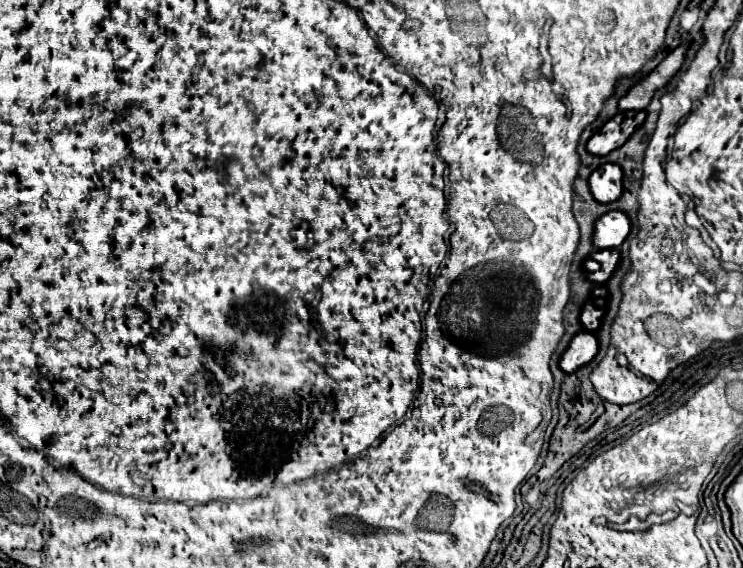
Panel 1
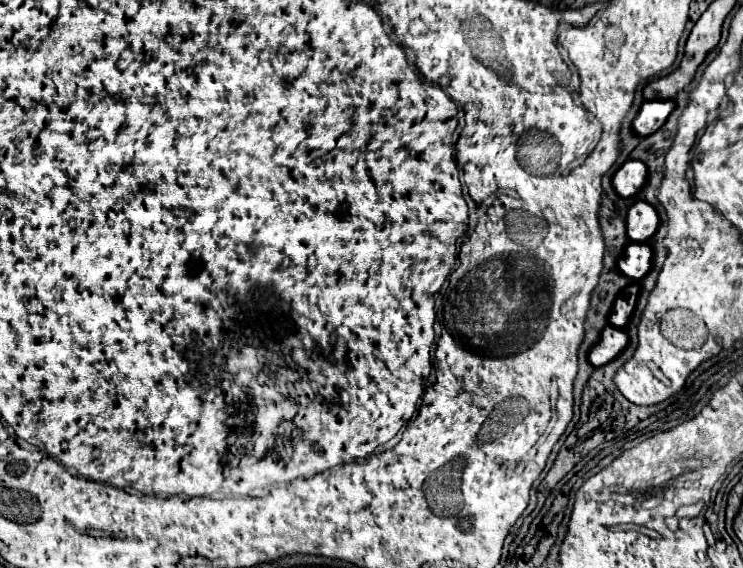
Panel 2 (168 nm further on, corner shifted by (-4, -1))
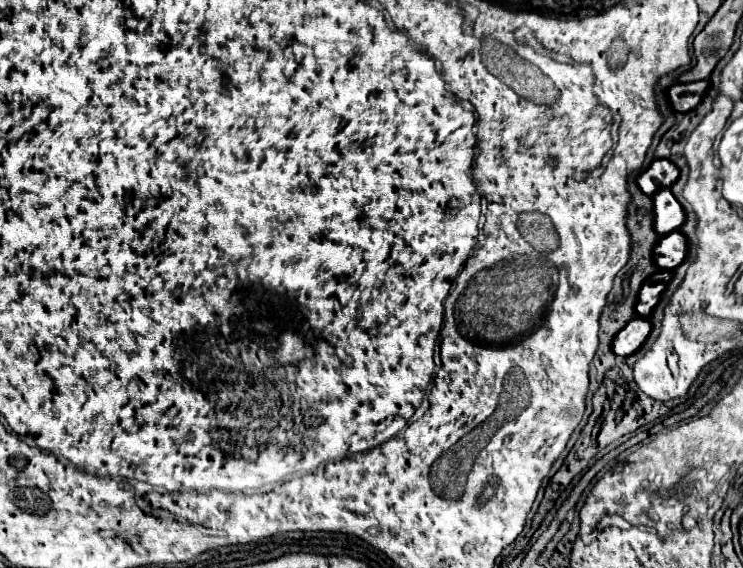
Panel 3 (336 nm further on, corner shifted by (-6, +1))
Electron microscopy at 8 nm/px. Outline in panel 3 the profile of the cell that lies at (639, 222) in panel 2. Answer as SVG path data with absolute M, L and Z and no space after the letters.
M662 189L654 195L654 229L660 235L680 229L686 221L686 211L672 195L670 189Z

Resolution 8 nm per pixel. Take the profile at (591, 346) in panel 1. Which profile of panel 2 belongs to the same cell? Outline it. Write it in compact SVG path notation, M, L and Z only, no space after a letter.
M606 325L600 333L598 343L588 351L588 361L592 367L602 367L612 361L628 343L628 335L612 325Z

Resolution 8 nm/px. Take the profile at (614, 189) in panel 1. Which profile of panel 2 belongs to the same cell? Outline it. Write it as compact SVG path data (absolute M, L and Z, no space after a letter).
M630 159L630 161L622 163L622 167L614 173L612 187L620 197L634 197L642 189L646 177L648 177L646 165Z

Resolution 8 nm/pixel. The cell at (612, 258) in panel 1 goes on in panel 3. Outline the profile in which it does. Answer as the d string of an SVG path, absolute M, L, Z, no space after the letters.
M674 231L664 235L654 247L654 261L660 269L676 269L688 253L688 239L684 233Z

